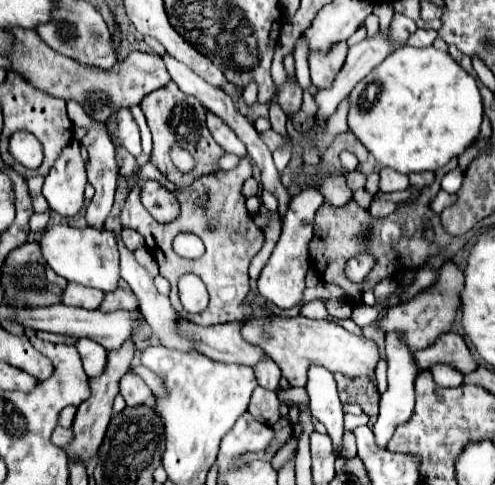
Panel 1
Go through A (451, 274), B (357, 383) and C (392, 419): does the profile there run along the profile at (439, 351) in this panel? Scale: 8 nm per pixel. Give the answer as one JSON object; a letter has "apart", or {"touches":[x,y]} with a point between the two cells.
{"A":{"touches":[432,344]},"B":"apart","C":{"touches":[415,362]}}

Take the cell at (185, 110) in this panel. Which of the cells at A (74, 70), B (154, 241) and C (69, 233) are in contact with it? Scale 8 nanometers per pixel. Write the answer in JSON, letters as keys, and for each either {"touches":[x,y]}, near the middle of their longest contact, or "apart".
{"A":{"touches":[153,90]},"B":{"touches":[174,182]},"C":"apart"}

